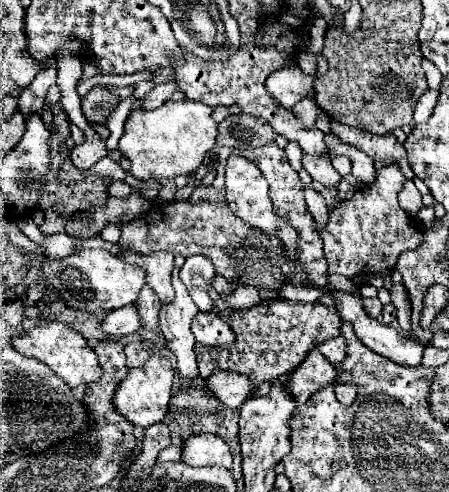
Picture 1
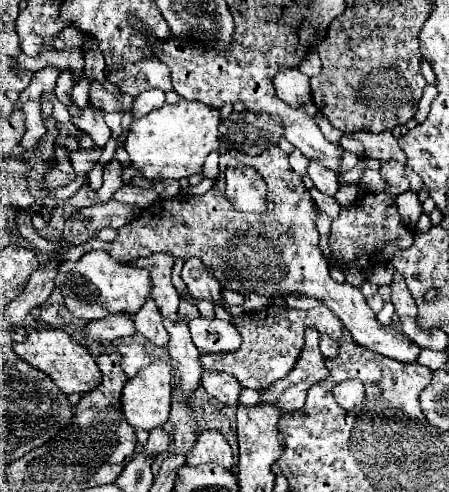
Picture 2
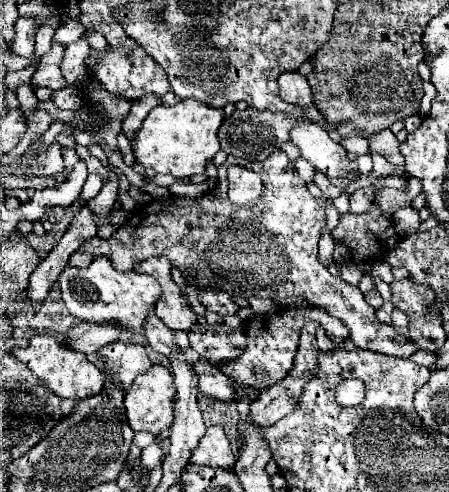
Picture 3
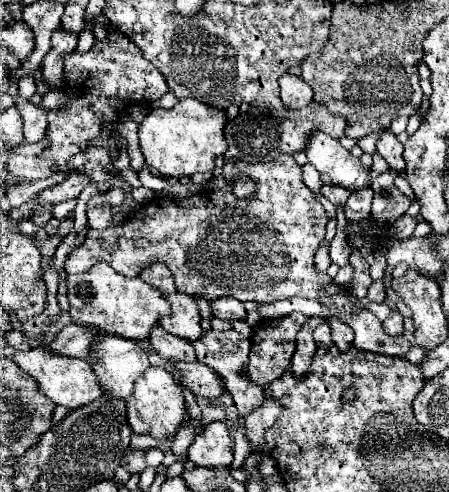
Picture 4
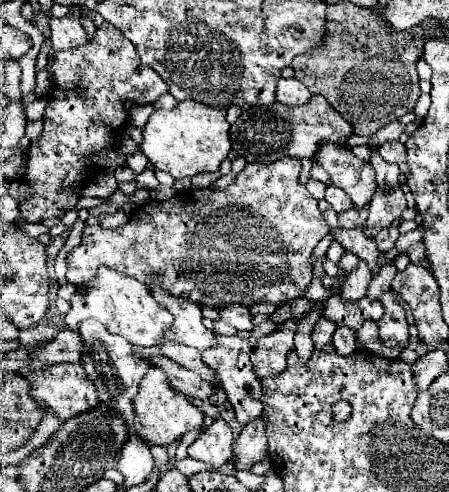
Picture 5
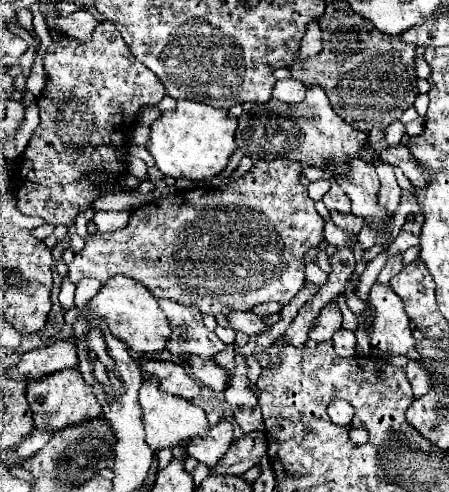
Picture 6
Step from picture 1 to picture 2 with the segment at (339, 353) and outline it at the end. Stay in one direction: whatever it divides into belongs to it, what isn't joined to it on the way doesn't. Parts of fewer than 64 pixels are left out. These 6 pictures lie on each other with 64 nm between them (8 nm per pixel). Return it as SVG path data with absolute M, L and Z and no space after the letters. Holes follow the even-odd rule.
M322 334L320 336L320 350L326 358L336 358L336 354L340 350L340 340L332 340L326 334Z

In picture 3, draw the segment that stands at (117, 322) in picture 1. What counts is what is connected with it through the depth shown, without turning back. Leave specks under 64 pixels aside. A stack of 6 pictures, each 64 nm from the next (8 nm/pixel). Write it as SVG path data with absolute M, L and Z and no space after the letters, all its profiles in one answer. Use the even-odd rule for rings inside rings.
M76 324L68 332L68 346L92 354L118 338L122 338L120 328L108 328L108 324Z

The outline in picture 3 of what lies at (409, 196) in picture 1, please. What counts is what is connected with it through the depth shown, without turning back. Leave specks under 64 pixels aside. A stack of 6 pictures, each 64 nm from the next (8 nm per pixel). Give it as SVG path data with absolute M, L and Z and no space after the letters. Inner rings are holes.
M410 204L402 206L396 214L394 214L394 228L400 236L410 236L418 230L420 226L420 218L418 218L418 210Z

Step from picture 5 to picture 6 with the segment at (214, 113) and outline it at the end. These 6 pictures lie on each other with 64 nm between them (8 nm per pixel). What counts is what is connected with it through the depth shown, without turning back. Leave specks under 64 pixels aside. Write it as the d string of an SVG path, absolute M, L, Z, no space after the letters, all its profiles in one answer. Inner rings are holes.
M180 100L176 110L162 112L160 118L150 126L150 140L146 148L162 174L172 178L206 180L220 174L226 168L228 156L236 148L236 126L236 118L228 118L226 110L192 100Z

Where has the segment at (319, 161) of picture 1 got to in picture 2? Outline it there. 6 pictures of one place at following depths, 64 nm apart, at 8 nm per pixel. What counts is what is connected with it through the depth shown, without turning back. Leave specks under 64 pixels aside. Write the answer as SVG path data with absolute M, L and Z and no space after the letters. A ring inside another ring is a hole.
M310 160L310 164L308 164L308 176L312 178L314 186L318 190L322 190L324 194L330 194L330 196L336 194L340 172L328 172L328 168L324 168L322 164L316 164L316 160Z

